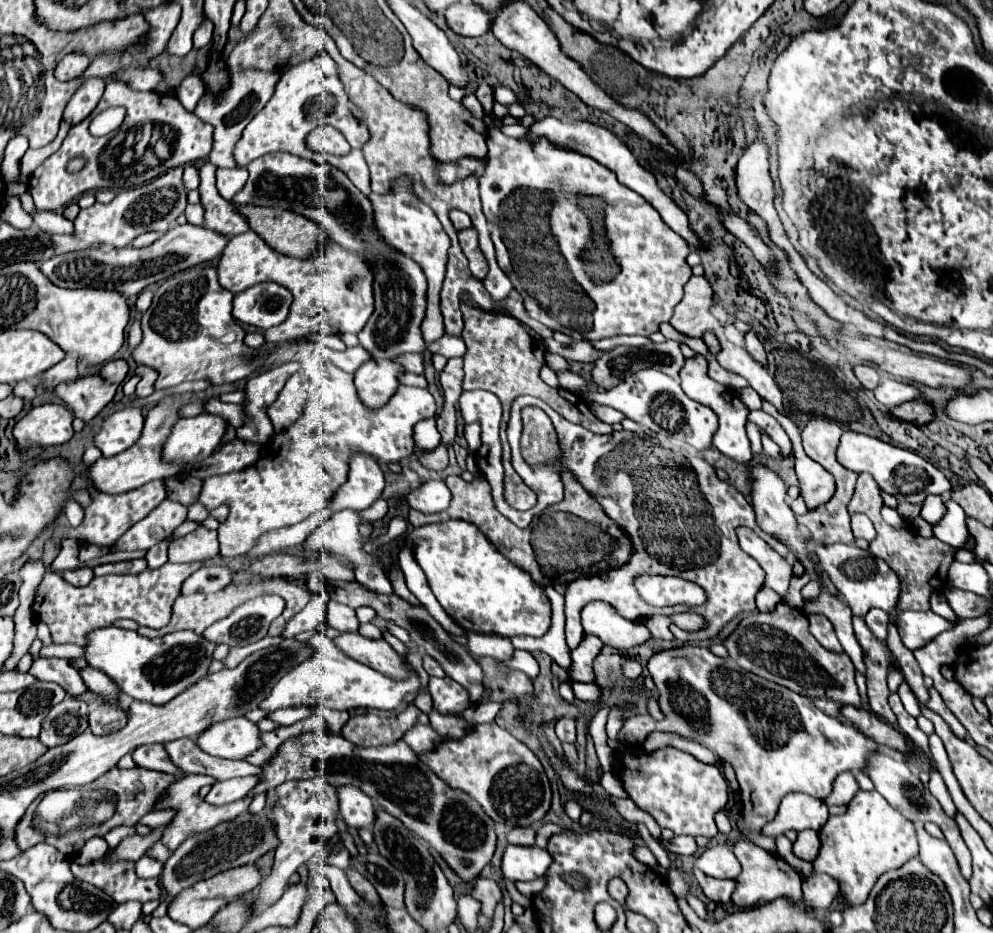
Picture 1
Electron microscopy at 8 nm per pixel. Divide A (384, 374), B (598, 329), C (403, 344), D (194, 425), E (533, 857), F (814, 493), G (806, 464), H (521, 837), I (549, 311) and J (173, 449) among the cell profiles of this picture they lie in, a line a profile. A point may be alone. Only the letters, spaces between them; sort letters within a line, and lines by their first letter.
A C
B I
D J
E
F G
H

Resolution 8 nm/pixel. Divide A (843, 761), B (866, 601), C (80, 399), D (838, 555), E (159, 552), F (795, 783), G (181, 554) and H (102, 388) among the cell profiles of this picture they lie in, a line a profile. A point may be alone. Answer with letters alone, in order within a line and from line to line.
A F
B D
C H
E
G

